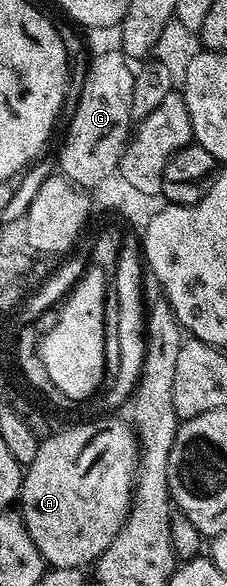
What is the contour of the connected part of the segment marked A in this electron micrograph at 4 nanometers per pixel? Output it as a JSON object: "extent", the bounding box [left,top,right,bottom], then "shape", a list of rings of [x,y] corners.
{"extent":[17,419,139,569],"shape":[[[126,419],[124,420],[91,420],[88,424],[75,424],[72,428],[61,429],[60,432],[59,429],[52,431],[51,435],[40,443],[37,458],[33,458],[33,462],[26,465],[23,487],[19,490],[17,504],[21,509],[25,526],[29,530],[29,538],[33,538],[37,550],[51,568],[86,569],[88,566],[94,565],[101,553],[111,545],[113,538],[117,538],[121,526],[127,521],[127,515],[131,509],[131,495],[135,493],[135,473],[139,470],[139,437],[136,436],[134,427]]]}

